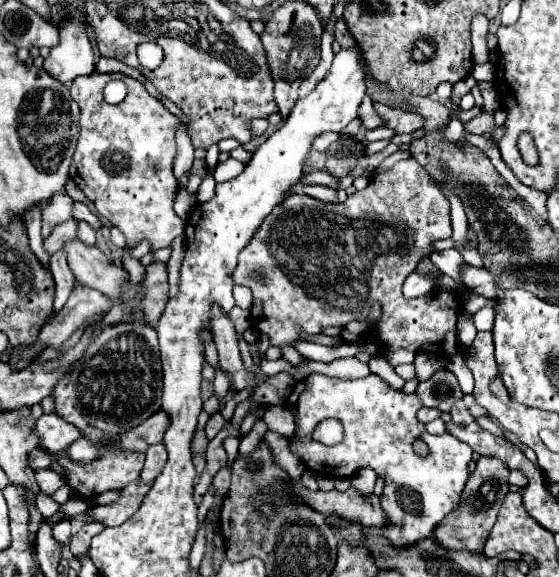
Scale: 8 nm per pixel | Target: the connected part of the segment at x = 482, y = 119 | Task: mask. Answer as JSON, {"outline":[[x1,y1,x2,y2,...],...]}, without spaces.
{"outline":[[482,111,482,113,480,113,476,119,468,121,464,129,468,129,470,133,490,132,493,134,496,141,498,141,506,131,504,125,497,127,494,122,494,117,492,117,490,113,484,113,484,111]]}

